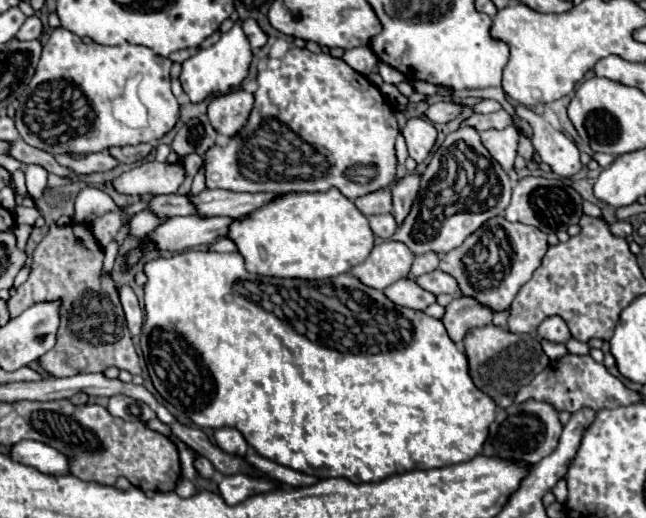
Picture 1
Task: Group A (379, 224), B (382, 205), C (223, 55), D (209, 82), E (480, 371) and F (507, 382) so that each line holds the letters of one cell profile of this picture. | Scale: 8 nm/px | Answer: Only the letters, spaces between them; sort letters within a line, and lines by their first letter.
A
B
C D
E F

